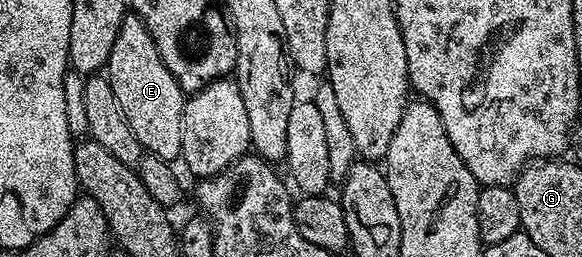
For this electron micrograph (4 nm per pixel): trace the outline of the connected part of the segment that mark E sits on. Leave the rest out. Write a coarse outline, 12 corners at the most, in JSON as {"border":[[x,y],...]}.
{"border":[[140,16],[105,65],[144,153],[183,155],[185,93]]}

